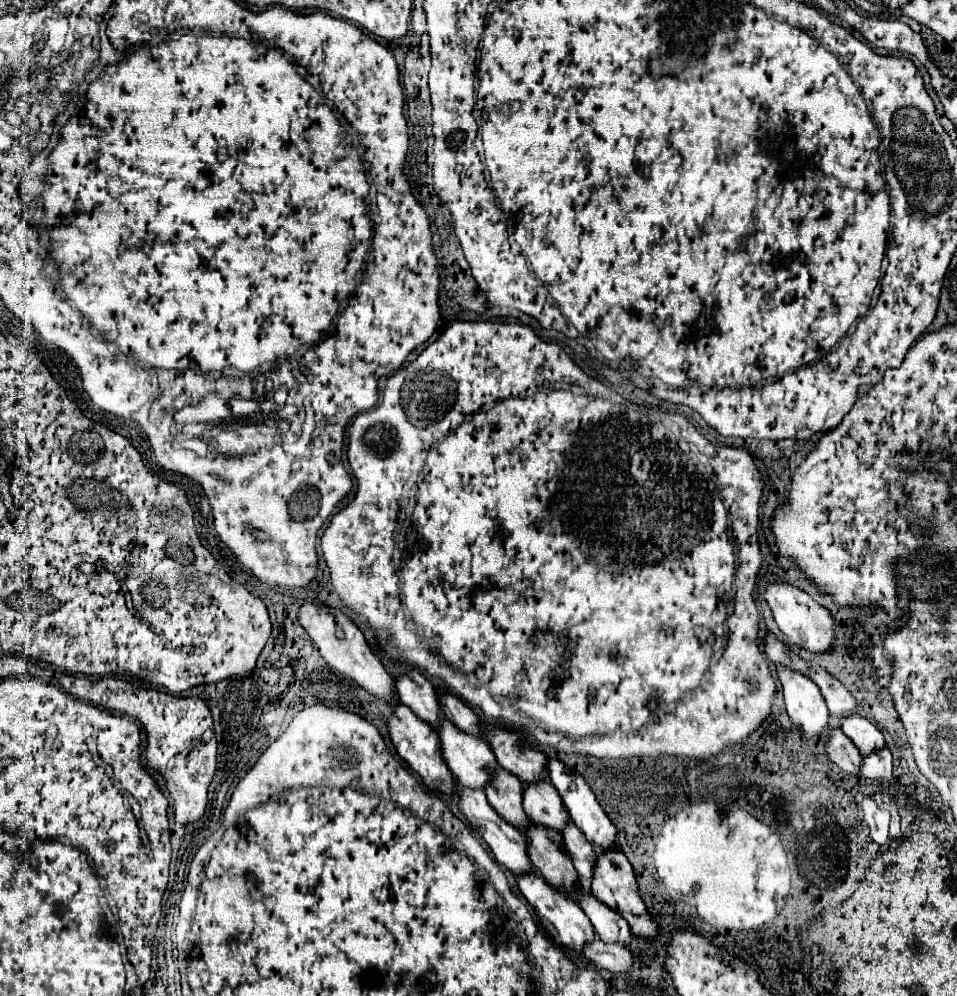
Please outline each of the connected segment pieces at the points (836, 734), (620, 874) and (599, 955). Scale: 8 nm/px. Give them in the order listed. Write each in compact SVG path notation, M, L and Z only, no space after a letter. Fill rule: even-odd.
M831 729L831 731L829 731L827 753L829 753L829 759L831 759L841 771L845 771L845 773L849 773L849 775L859 775L861 755L859 755L857 747L851 743L851 739L847 739L847 735L843 735L841 729Z
M611 849L611 851L601 851L597 857L597 869L595 869L595 877L591 883L591 893L605 903L607 907L611 907L615 913L619 913L633 929L635 937L641 939L655 939L659 935L659 923L651 917L651 913L647 911L643 897L639 895L639 883L637 883L637 875L633 865L627 861L627 857L619 851L619 849Z
M595 939L591 945L585 947L585 957L599 969L605 969L613 975L621 975L631 971L633 955L623 945L609 945L601 939Z

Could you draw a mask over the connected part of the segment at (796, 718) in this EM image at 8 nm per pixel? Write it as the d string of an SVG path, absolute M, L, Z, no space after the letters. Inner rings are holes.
M781 667L777 673L783 685L785 709L791 721L807 739L821 739L823 731L829 729L829 711L819 687L801 673Z

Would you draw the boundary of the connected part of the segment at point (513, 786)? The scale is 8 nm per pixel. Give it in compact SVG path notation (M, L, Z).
M501 767L493 781L485 787L485 795L499 817L521 831L527 831L531 819L527 819L527 813L523 811L523 783L515 775L503 771Z

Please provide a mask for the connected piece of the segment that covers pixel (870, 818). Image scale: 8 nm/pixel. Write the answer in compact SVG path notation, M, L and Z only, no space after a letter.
M867 797L863 801L863 817L865 817L865 823L869 827L871 839L875 843L883 845L889 839L889 813L881 811L877 807L877 803L871 797Z

